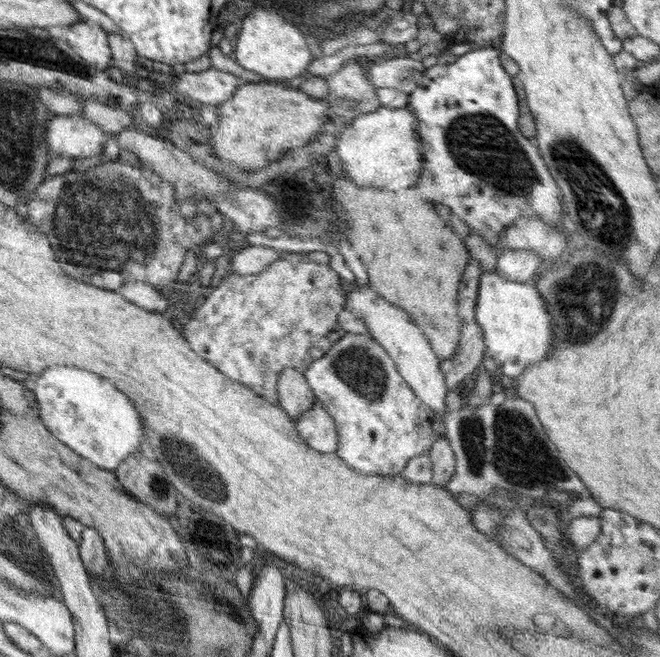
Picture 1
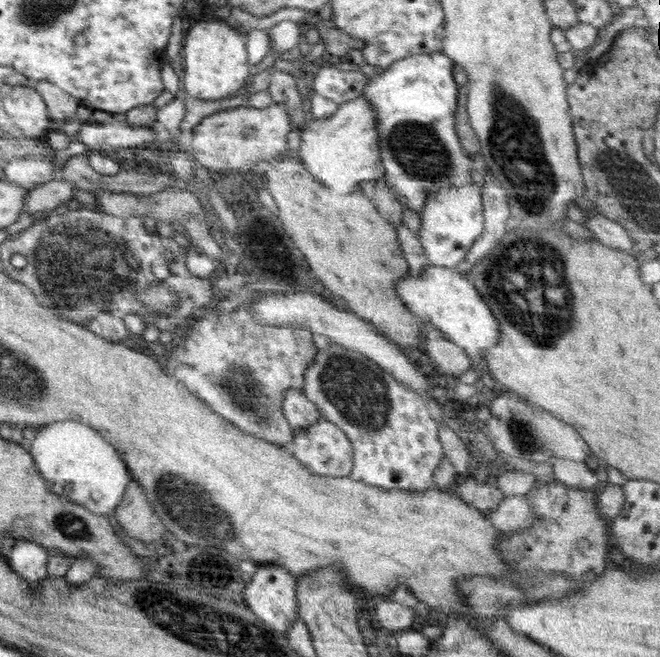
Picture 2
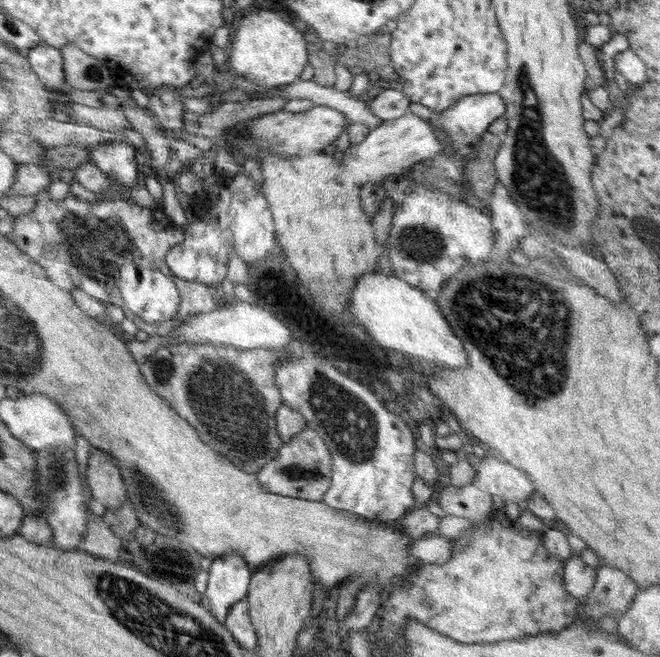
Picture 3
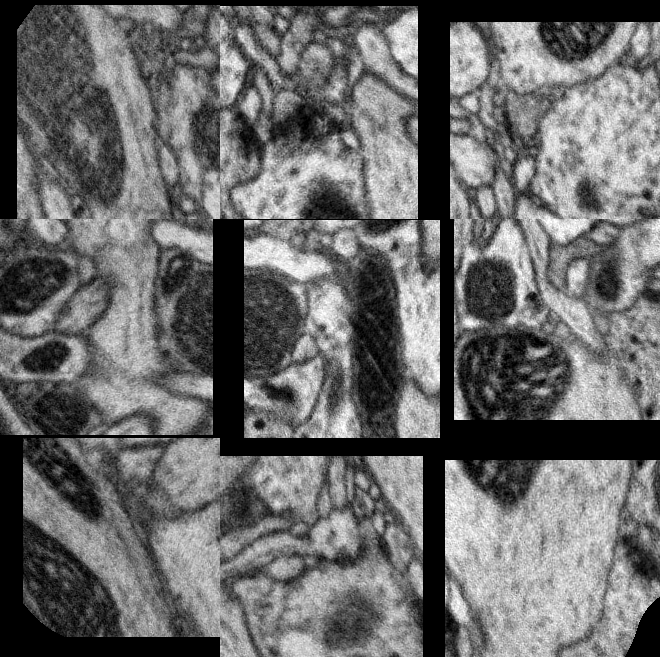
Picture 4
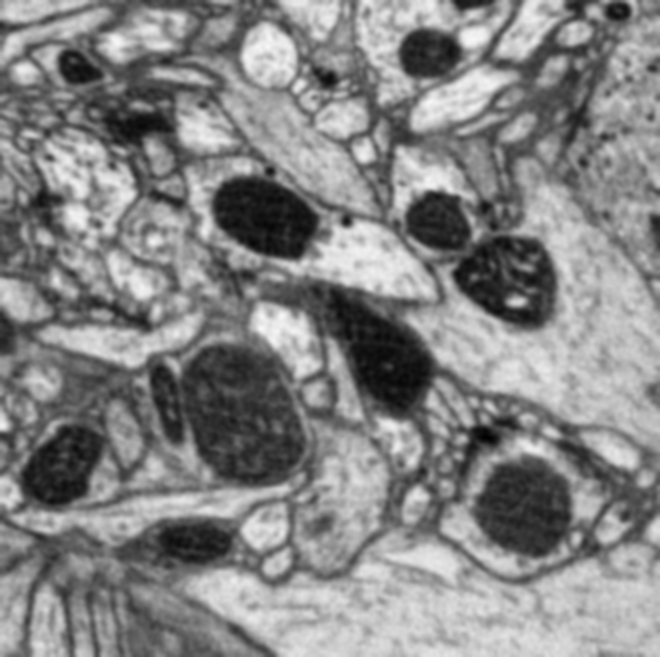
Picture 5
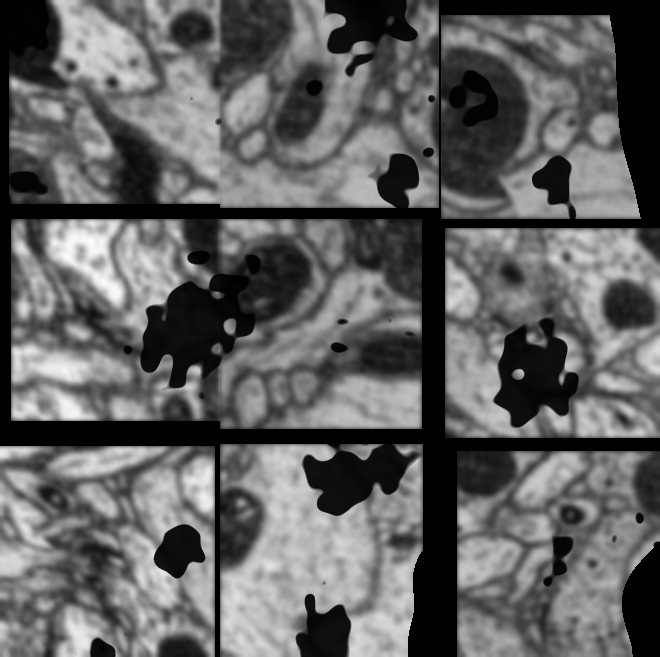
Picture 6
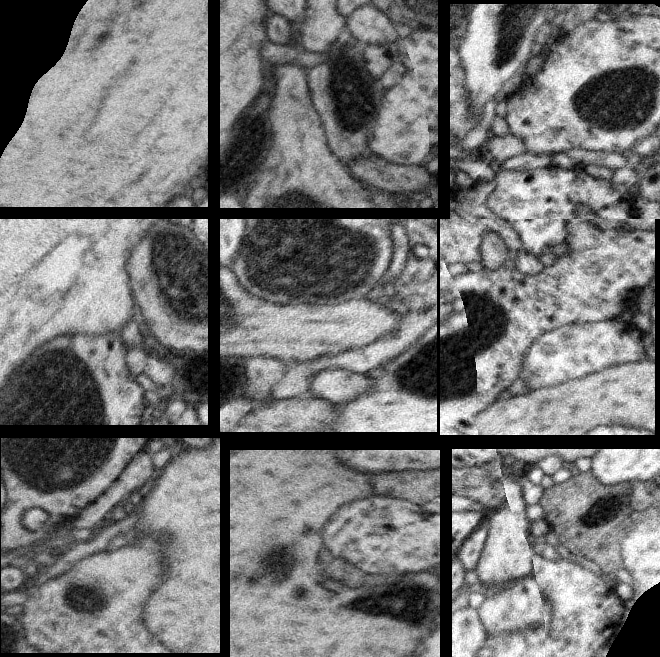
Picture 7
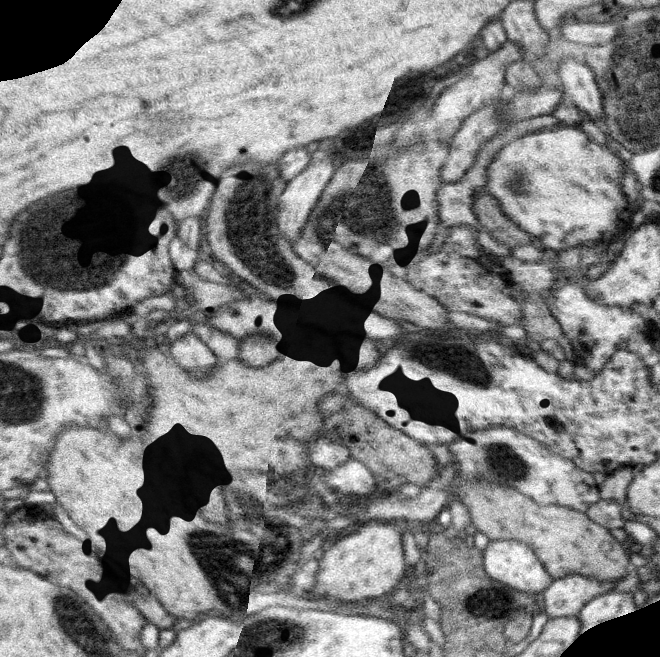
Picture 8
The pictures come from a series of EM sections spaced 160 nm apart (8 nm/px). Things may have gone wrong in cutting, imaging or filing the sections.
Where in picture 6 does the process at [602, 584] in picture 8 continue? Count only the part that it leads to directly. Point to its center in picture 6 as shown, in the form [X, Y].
[82, 464]

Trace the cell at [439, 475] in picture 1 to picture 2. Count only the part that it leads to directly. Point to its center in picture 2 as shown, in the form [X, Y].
[455, 450]

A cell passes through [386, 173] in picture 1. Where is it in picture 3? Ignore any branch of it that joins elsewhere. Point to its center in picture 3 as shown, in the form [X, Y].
[396, 145]

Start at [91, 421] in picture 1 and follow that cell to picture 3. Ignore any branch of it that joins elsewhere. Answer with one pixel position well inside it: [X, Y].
[39, 422]

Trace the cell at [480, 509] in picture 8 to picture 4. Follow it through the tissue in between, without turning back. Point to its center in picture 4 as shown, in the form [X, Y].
[406, 190]

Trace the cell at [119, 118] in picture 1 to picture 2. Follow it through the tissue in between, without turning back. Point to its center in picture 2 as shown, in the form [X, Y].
[32, 172]

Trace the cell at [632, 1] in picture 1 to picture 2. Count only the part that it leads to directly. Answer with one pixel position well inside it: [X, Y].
[590, 9]

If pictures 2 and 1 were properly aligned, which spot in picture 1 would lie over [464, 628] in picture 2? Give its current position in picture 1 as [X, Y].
[417, 622]

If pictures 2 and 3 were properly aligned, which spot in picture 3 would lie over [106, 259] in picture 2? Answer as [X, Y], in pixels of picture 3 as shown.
[113, 245]

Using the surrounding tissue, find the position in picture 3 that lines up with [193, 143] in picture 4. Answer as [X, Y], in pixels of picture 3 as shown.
[89, 266]

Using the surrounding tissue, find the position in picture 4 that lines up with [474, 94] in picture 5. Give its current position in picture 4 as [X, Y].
[592, 220]

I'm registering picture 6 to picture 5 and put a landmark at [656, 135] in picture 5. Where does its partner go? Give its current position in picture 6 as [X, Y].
[619, 628]

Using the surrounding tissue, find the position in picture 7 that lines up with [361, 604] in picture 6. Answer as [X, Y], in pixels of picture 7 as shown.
[119, 619]

